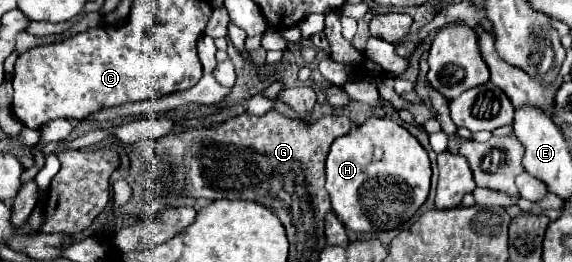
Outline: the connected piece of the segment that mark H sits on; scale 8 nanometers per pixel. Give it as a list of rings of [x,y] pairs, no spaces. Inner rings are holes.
[[[371,117],[335,139],[327,155],[327,191],[335,215],[355,233],[379,233],[403,227],[425,203],[431,161],[421,143],[399,123]]]

